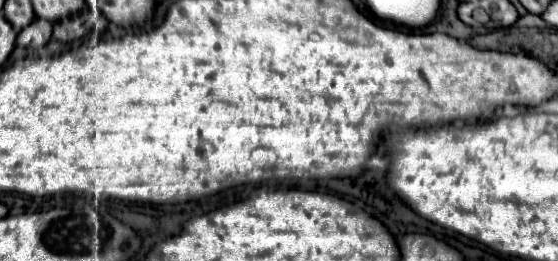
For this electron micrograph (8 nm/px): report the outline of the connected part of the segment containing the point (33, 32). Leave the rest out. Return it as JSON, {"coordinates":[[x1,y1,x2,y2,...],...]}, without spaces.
{"coordinates":[[35,19,29,27,25,27,19,33,17,45,19,47,31,47,31,49,43,49,43,47,47,47,51,33,53,33,53,25,49,21]]}

